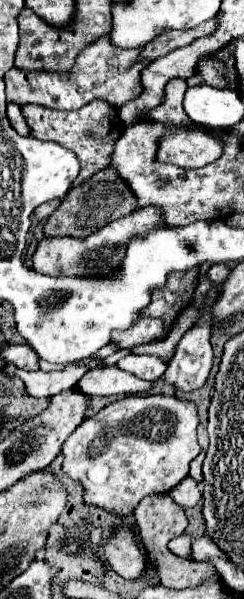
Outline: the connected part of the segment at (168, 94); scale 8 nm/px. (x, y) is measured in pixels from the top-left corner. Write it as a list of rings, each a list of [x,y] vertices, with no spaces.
[[[176,77],[176,79],[170,79],[170,81],[166,83],[166,91],[164,91],[162,103],[160,103],[158,107],[154,107],[154,109],[148,109],[148,111],[142,115],[142,119],[144,119],[144,121],[162,123],[162,125],[166,125],[166,127],[170,129],[170,135],[164,135],[164,137],[160,139],[160,143],[158,143],[158,153],[156,153],[158,159],[160,159],[162,163],[172,163],[172,165],[190,169],[190,167],[204,167],[204,165],[214,163],[214,161],[222,155],[224,143],[222,143],[218,137],[214,137],[214,135],[210,135],[210,133],[206,133],[206,131],[194,127],[194,121],[186,115],[184,105],[182,105],[186,89],[188,89],[188,85],[186,85],[184,79],[178,79],[178,77]]]

